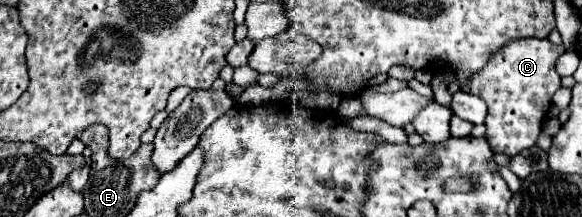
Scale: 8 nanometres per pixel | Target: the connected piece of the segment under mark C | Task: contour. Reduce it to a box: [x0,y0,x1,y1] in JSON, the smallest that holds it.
[463,37,565,157]

